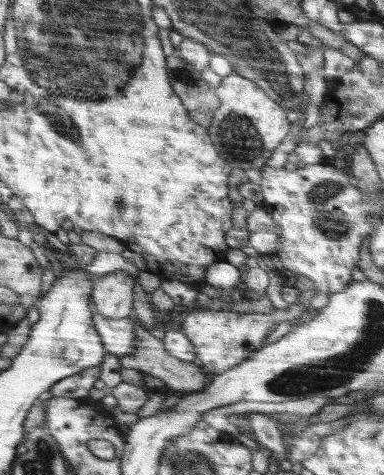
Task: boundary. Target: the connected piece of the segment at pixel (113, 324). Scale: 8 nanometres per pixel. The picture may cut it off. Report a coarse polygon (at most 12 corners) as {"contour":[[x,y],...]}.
{"contour":[[96,313],[94,327],[106,353],[128,355],[136,347],[138,321],[108,319]]}

